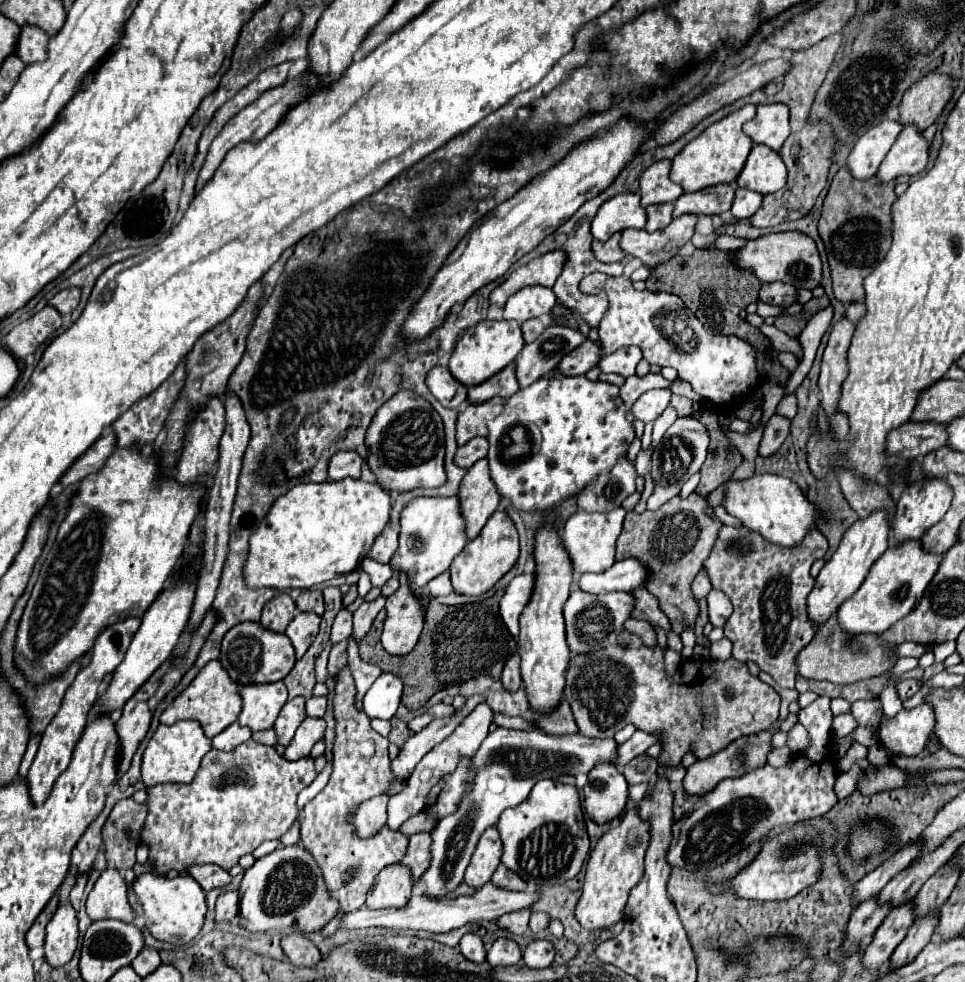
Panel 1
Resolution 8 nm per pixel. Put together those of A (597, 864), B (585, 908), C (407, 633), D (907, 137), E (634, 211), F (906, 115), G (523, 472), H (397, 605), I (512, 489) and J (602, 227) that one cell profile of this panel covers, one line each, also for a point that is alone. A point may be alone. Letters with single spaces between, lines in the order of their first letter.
A B
C H
D
E J
F
G I

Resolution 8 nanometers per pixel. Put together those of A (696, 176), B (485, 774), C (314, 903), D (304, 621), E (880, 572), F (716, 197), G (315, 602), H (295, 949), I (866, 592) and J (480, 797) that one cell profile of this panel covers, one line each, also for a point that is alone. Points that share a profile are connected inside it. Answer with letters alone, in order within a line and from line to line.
A
B J
C
D
E I
F
G
H

